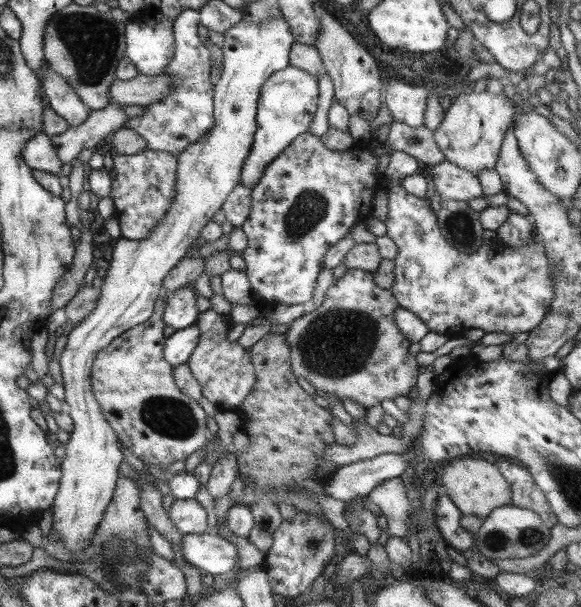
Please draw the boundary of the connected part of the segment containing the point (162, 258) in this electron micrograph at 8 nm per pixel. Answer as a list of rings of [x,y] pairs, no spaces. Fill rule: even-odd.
[[[269,18],[261,23],[239,20],[237,24],[229,26],[223,32],[223,46],[221,46],[222,70],[218,82],[212,86],[213,123],[211,129],[197,139],[195,143],[185,147],[177,156],[175,198],[167,209],[164,217],[151,229],[146,239],[129,240],[118,238],[113,247],[111,263],[99,289],[99,297],[95,299],[95,307],[76,327],[71,329],[65,340],[65,345],[59,355],[59,370],[61,383],[64,389],[64,401],[68,405],[67,413],[73,422],[73,431],[64,445],[65,454],[59,459],[61,477],[58,492],[55,494],[51,506],[51,528],[57,535],[63,549],[67,553],[79,553],[87,549],[89,539],[95,533],[97,523],[103,517],[103,509],[115,489],[119,477],[119,464],[123,461],[123,454],[117,446],[117,437],[109,427],[99,403],[91,393],[91,364],[97,352],[107,347],[107,344],[121,333],[147,321],[155,309],[155,300],[162,295],[161,282],[167,273],[182,259],[190,254],[190,248],[195,240],[201,239],[204,228],[210,224],[210,218],[220,210],[229,193],[240,182],[241,166],[251,149],[251,142],[256,130],[256,105],[259,99],[259,90],[263,82],[274,72],[288,66],[288,53],[293,43],[293,36],[289,32],[289,24],[279,18]]]

